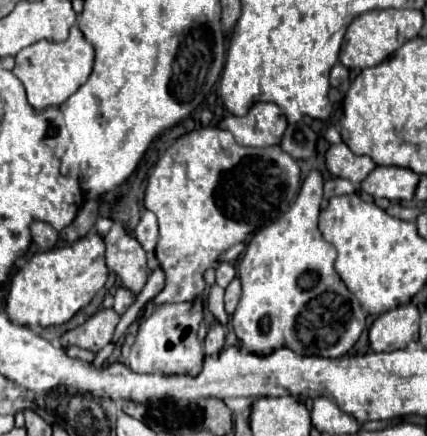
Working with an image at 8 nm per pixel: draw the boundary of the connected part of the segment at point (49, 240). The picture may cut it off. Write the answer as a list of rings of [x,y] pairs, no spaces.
[[[33,221],[29,225],[29,233],[31,233],[33,243],[37,243],[41,249],[51,249],[59,237],[59,233],[53,231],[49,223],[43,223],[43,221]]]

